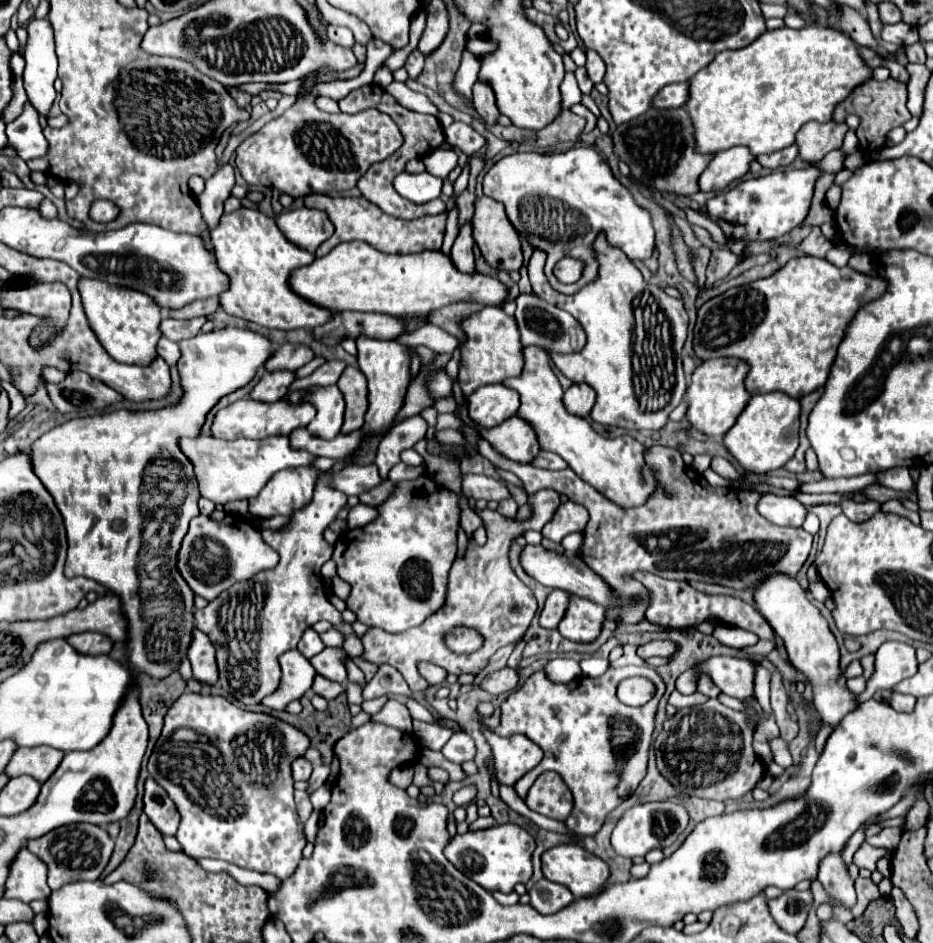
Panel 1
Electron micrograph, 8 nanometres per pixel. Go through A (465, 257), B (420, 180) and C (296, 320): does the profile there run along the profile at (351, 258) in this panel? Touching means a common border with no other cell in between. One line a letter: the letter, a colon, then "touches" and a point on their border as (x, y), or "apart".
A: touches (458, 269)
B: apart
C: touches (301, 296)

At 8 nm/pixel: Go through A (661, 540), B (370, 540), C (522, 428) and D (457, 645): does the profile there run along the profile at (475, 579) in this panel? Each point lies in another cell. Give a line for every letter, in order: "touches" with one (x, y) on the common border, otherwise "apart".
A: touches (545, 488)
B: touches (429, 616)
C: apart
D: touches (466, 628)

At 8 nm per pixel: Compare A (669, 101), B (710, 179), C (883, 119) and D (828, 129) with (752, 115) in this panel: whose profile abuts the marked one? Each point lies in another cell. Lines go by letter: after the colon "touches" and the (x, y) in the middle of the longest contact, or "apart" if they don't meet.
A: touches (689, 94)
B: touches (739, 145)
C: touches (850, 93)
D: touches (809, 122)

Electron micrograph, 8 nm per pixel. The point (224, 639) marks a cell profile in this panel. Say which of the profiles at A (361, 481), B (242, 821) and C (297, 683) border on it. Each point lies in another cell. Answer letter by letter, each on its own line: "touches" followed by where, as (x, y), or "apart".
A: touches (335, 488)
B: touches (239, 704)
C: touches (281, 672)

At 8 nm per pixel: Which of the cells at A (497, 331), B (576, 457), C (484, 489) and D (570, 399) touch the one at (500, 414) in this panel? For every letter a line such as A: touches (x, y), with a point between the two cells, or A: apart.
A: touches (481, 386)
B: touches (514, 390)
C: apart
D: apart

